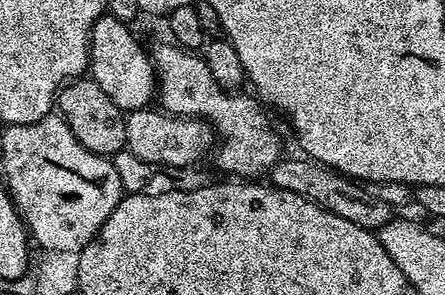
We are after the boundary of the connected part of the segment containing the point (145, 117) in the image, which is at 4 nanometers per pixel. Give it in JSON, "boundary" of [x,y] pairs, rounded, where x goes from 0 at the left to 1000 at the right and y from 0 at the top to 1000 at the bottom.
{"boundary":[[[321,366],[283,393],[283,502],[342,566],[355,553],[387,573],[440,563],[481,502],[488,461],[479,427],[427,393],[384,393],[353,369]]]}

